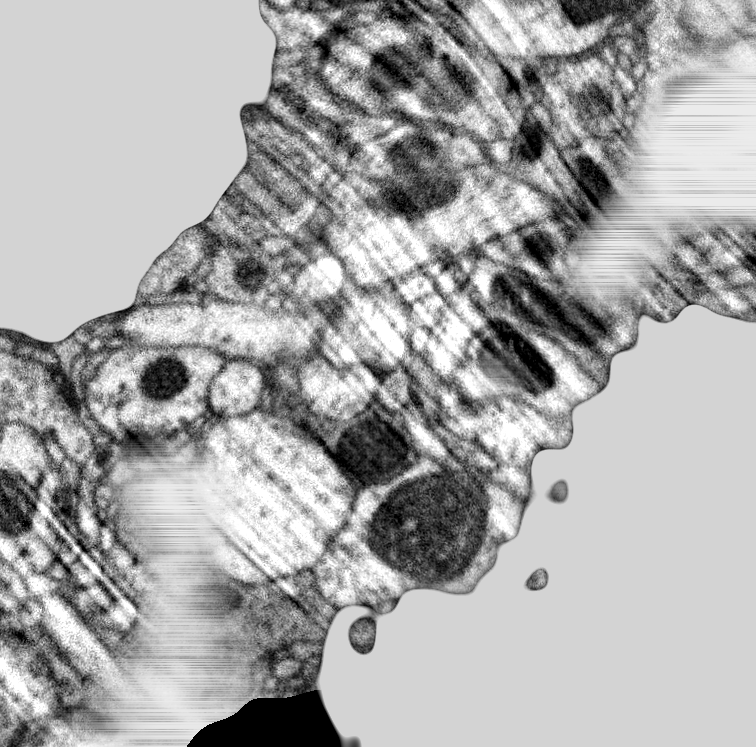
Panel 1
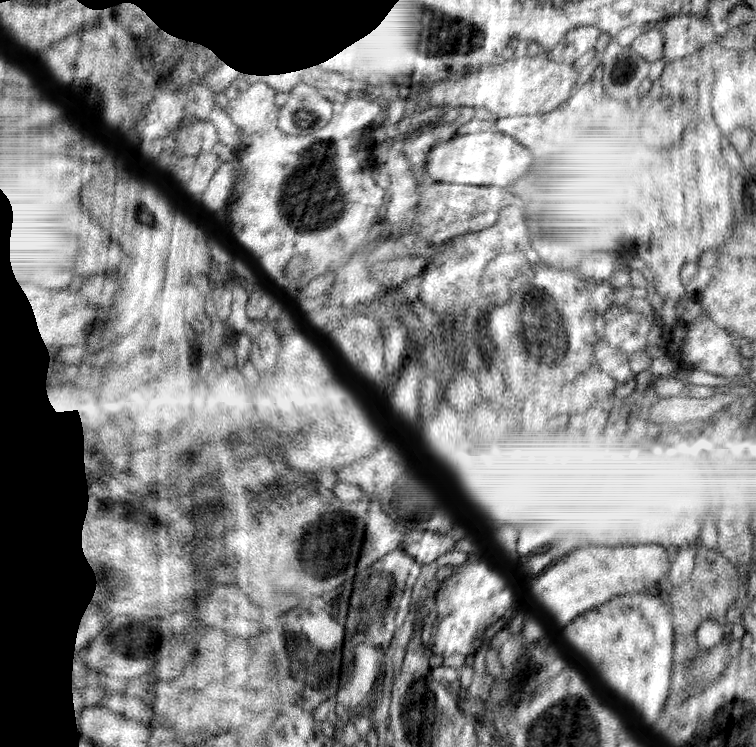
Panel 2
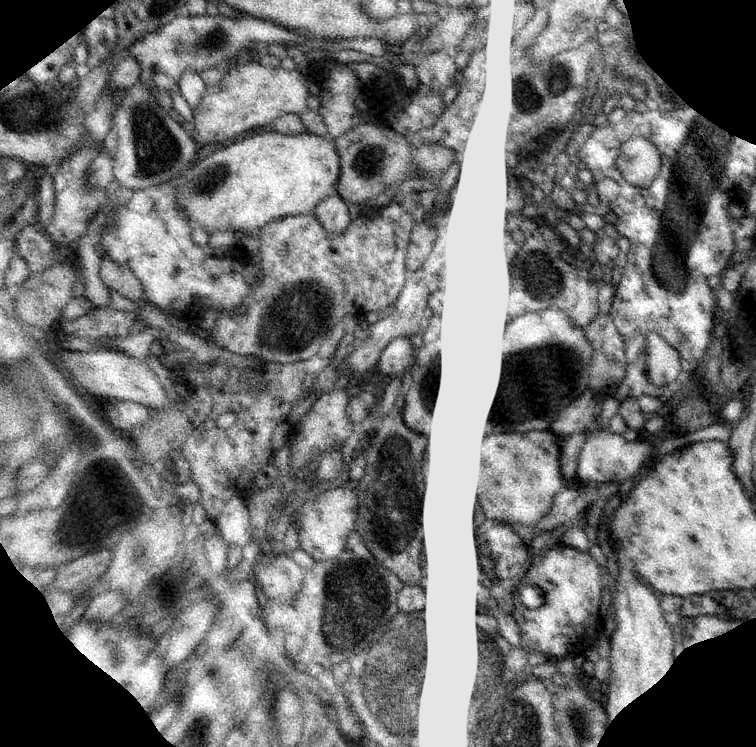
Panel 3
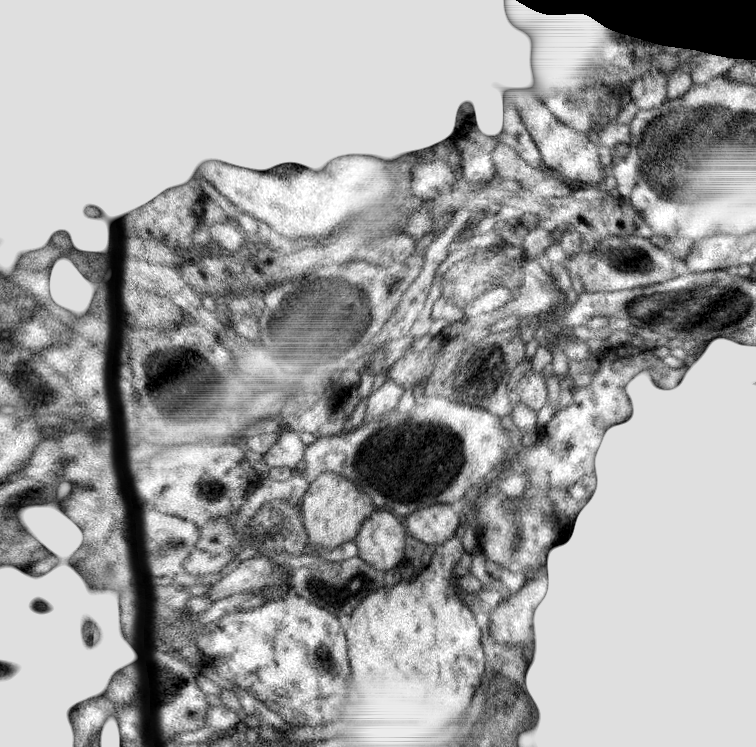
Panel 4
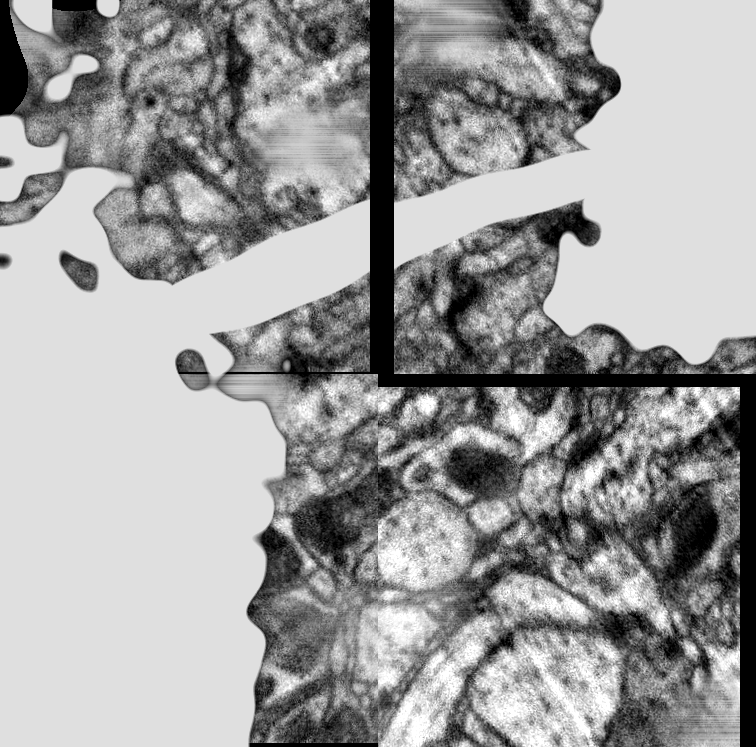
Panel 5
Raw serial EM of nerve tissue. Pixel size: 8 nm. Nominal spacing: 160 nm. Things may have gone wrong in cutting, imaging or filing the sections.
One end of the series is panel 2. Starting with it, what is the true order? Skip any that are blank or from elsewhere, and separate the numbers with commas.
2, 5, 3, 4, 1

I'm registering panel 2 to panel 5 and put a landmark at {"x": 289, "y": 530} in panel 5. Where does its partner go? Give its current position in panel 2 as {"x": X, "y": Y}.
{"x": 388, "y": 505}

